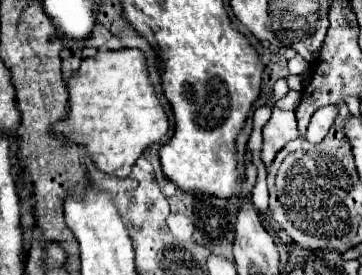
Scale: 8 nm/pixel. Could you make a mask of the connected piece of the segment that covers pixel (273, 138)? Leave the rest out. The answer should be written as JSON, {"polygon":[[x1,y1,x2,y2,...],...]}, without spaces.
{"polygon":[[280,107,272,109,272,117,264,127,264,145,262,145,262,161,266,169,274,161,276,153,292,139,298,137,298,127,296,127,296,117,294,111,284,111]]}

